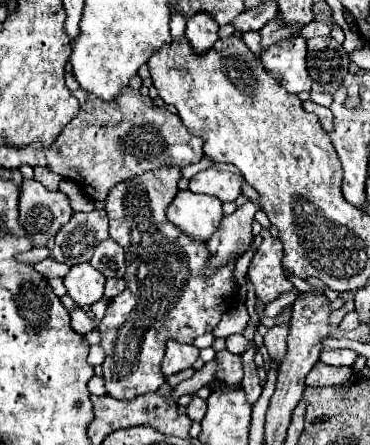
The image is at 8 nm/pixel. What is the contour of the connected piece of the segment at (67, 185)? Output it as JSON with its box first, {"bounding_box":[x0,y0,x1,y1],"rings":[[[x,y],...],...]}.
{"bounding_box":[59,179,95,213],"rings":[[[62,179],[59,190],[64,192],[70,199],[70,205],[74,212],[89,213],[95,210],[94,201],[82,189],[70,179]]]}

